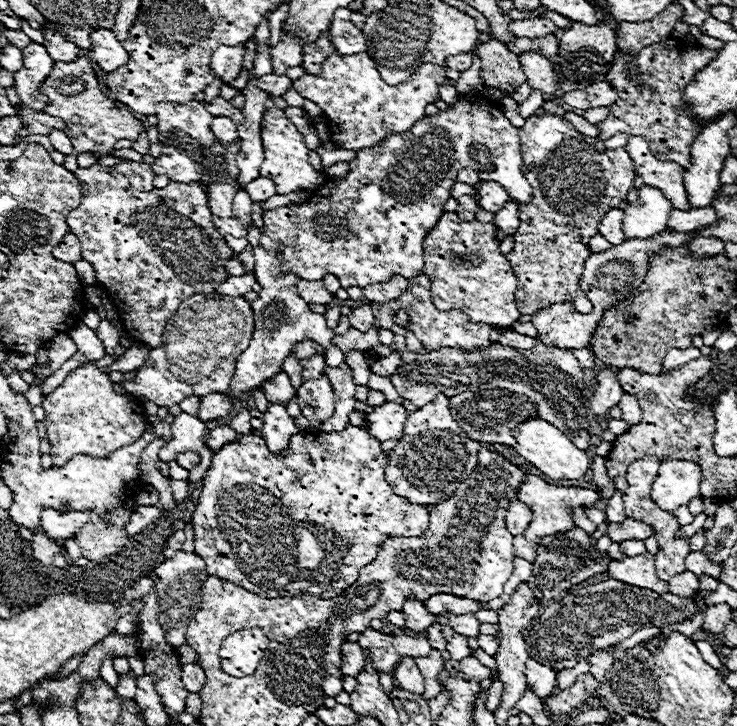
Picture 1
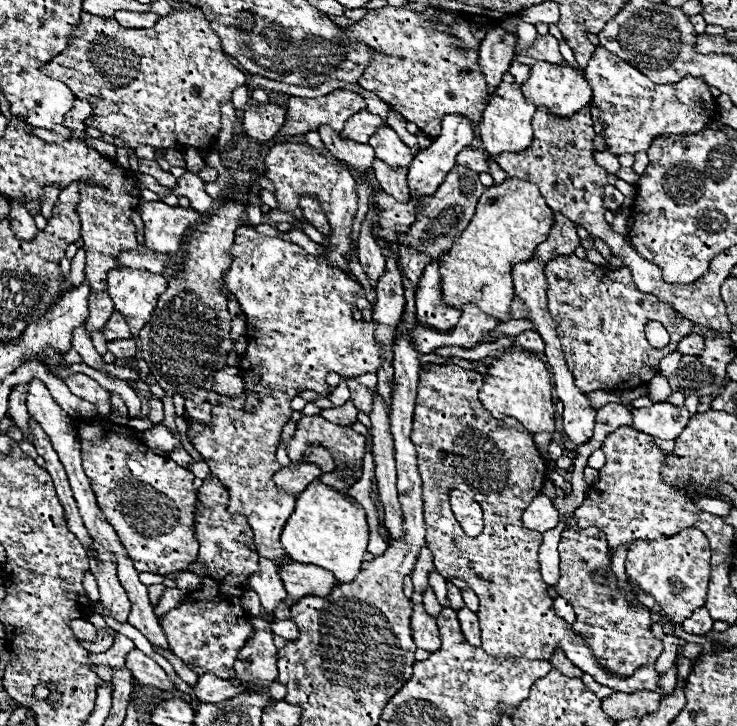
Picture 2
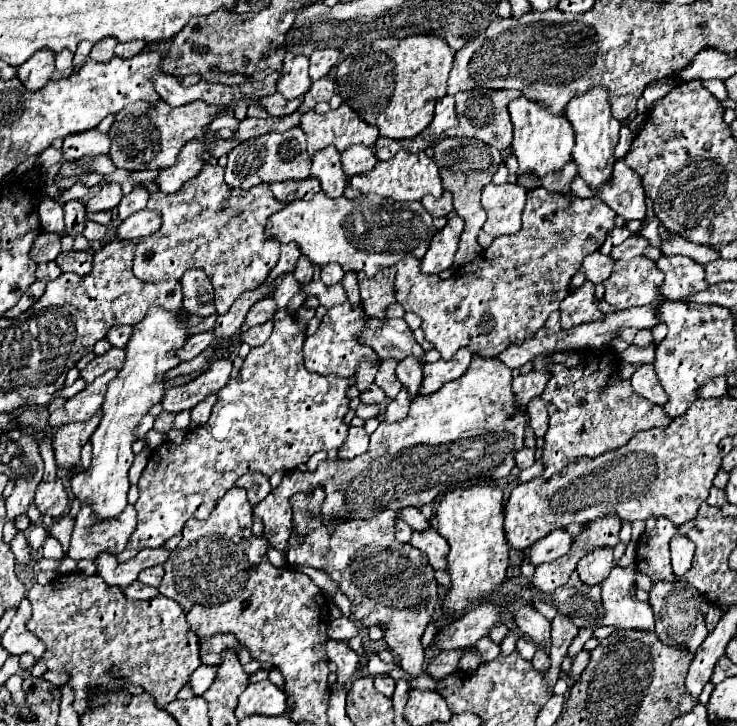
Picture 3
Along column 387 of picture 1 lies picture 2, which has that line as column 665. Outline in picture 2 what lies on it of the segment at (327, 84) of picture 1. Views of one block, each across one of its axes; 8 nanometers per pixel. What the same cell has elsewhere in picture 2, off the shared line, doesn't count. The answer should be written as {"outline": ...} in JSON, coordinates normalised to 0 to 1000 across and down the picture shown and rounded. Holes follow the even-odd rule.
{"outline":[[[817,63],[809,66],[806,80],[801,80],[792,96],[806,127],[803,140],[817,152],[817,187],[822,190],[822,201],[830,212],[877,209],[887,190],[950,182],[974,160],[972,135],[953,107],[928,105],[917,116],[887,116],[868,96]]]}

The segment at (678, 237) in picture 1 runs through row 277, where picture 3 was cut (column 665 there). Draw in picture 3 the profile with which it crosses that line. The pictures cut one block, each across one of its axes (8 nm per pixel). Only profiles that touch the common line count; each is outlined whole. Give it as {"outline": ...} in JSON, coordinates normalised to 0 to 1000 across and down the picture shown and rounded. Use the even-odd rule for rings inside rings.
{"outline":[[[893,802],[882,813],[882,835],[887,837],[890,851],[890,873],[904,890],[931,893],[936,901],[955,884],[961,868],[955,862],[955,848],[950,843],[953,821],[950,815],[931,802]]]}

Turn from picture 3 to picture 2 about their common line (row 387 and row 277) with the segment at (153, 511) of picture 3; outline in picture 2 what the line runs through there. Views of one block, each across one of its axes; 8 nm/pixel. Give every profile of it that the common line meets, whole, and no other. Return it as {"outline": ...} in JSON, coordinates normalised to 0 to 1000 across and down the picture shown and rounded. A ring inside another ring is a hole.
{"outline":[[[320,314],[320,331],[315,336],[315,369],[304,377],[307,397],[320,405],[336,444],[336,482],[326,496],[326,518],[331,521],[331,537],[342,537],[353,545],[350,567],[331,565],[331,545],[312,548],[299,545],[299,559],[288,562],[288,581],[282,587],[269,584],[258,576],[258,601],[263,617],[277,628],[286,650],[312,675],[312,708],[326,708],[336,716],[345,733],[345,749],[355,769],[380,774],[385,769],[385,755],[380,752],[380,736],[399,705],[402,683],[391,678],[377,678],[369,664],[369,653],[380,647],[374,636],[374,617],[380,612],[380,598],[391,581],[393,551],[407,537],[426,537],[437,545],[448,545],[442,532],[442,515],[459,512],[467,521],[483,521],[497,512],[513,512],[518,504],[518,474],[510,471],[507,444],[483,444],[478,430],[483,424],[483,405],[488,391],[469,380],[461,369],[445,366],[437,353],[423,353],[404,336],[388,333],[383,328],[355,325],[345,314]]]}

